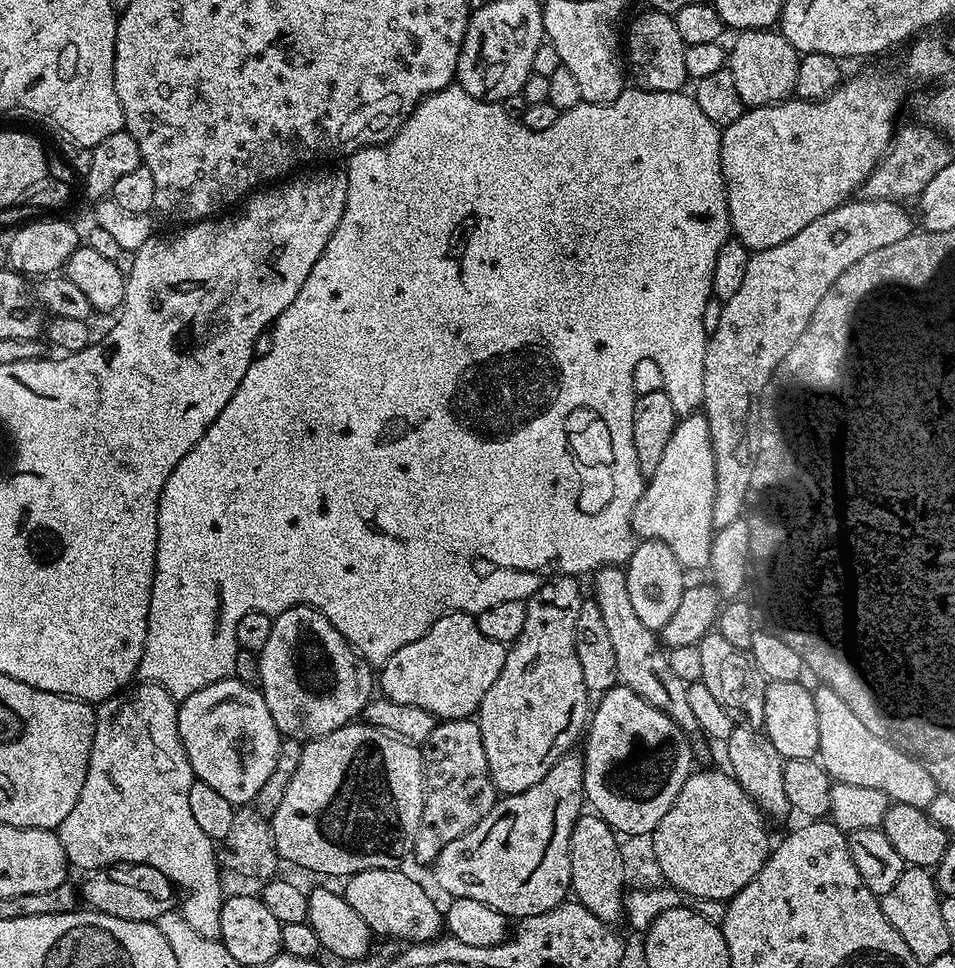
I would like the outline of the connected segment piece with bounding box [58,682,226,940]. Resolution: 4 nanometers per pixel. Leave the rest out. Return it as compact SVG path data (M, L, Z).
M147 682L137 683L129 686L123 692L117 692L108 700L99 701L96 708L96 729L94 730L94 746L90 754L90 766L86 770L86 782L82 786L82 794L78 794L78 802L74 802L74 810L66 814L66 818L60 823L58 835L62 846L66 850L66 858L73 869L84 868L83 870L95 870L97 868L107 868L114 864L145 864L154 866L154 870L162 870L166 878L175 884L182 893L179 901L178 910L186 918L186 922L197 934L202 934L202 938L211 940L220 939L222 930L222 906L226 899L226 891L220 885L222 869L218 863L217 845L206 834L202 834L202 829L198 826L198 821L192 817L190 811L190 786L194 779L192 767L186 758L186 750L180 741L178 734L178 714L176 713L178 701L172 697L168 691L157 684Z

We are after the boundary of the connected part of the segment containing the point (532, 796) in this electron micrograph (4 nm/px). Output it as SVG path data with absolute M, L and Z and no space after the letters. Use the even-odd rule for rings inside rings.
M570 751L558 758L558 762L550 766L546 778L542 778L542 782L534 782L530 790L522 790L513 796L501 795L482 822L442 849L431 865L432 876L448 898L474 898L474 902L482 902L506 918L546 914L546 910L554 910L554 906L569 899L572 890L570 834L574 830L574 822L585 808L584 758Z

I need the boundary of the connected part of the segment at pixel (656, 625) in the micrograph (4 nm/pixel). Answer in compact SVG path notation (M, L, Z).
M640 540L634 554L630 554L624 568L626 591L630 594L630 603L638 613L638 618L648 628L658 630L674 618L674 609L682 598L686 587L686 569L674 558L674 550L666 542Z

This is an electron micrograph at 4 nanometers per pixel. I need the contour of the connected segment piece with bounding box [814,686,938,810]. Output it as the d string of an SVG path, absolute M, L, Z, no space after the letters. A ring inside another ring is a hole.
M817 687L814 695L818 710L818 759L833 781L880 790L893 804L927 810L938 791L934 778L930 778L930 770L913 756L906 755L901 748L878 738L878 734L870 734L854 710L850 710L829 688Z

